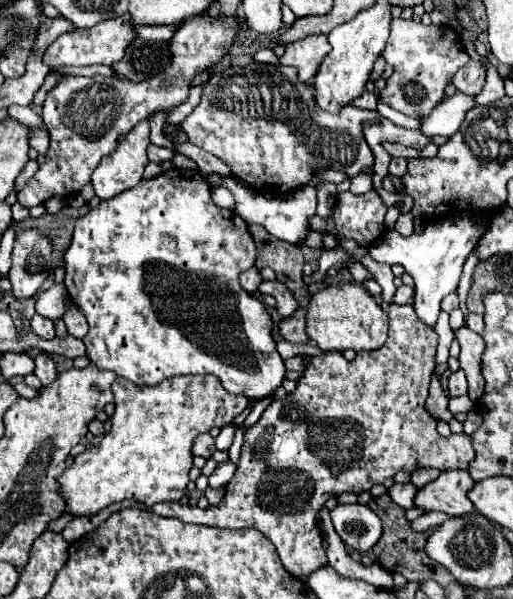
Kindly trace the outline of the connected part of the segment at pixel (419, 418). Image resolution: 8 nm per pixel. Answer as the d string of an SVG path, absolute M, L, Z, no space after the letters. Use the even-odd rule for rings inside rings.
M391 305L389 337L381 349L357 353L353 361L347 361L341 353L313 357L297 383L297 389L283 399L273 399L261 419L245 429L245 443L241 447L237 471L227 483L227 493L219 505L201 509L183 503L161 503L149 507L149 511L163 517L177 517L183 523L199 523L221 529L255 527L273 541L283 567L299 577L327 567L327 549L323 545L321 531L317 529L315 513L329 499L329 493L339 495L353 489L355 493L363 493L375 483L395 477L399 471L411 473L417 467L467 469L475 457L469 435L461 433L447 439L439 437L435 429L437 419L433 419L425 409L429 379L435 369L435 349L437 333L415 315L415 309L411 305Z

